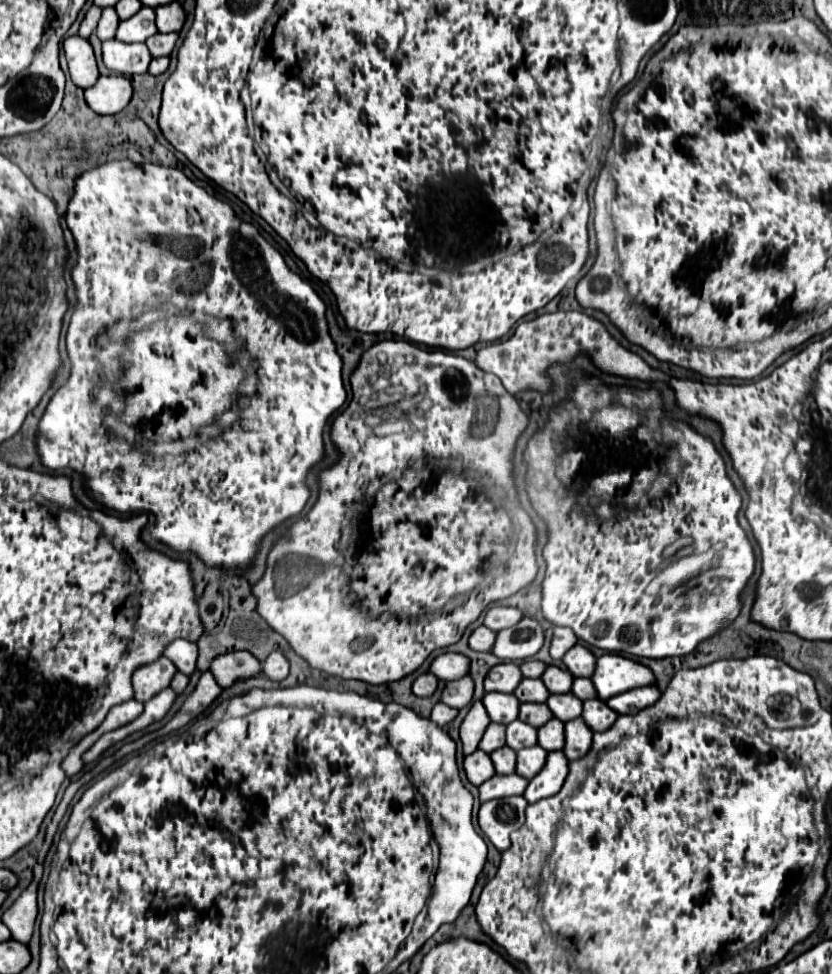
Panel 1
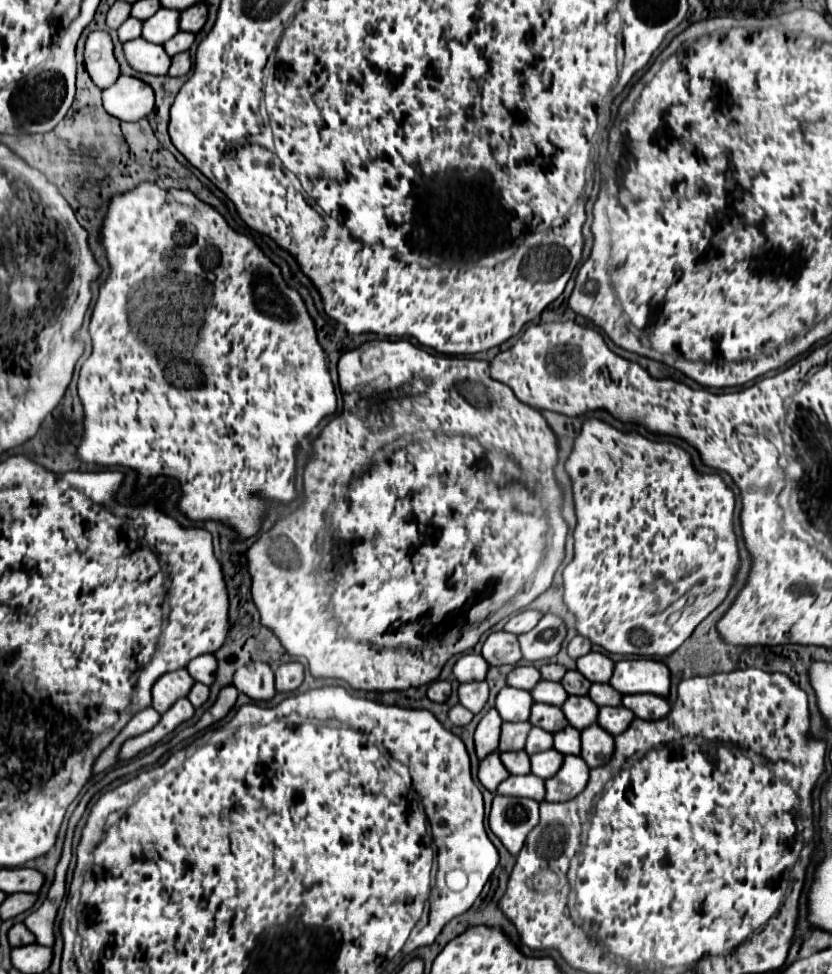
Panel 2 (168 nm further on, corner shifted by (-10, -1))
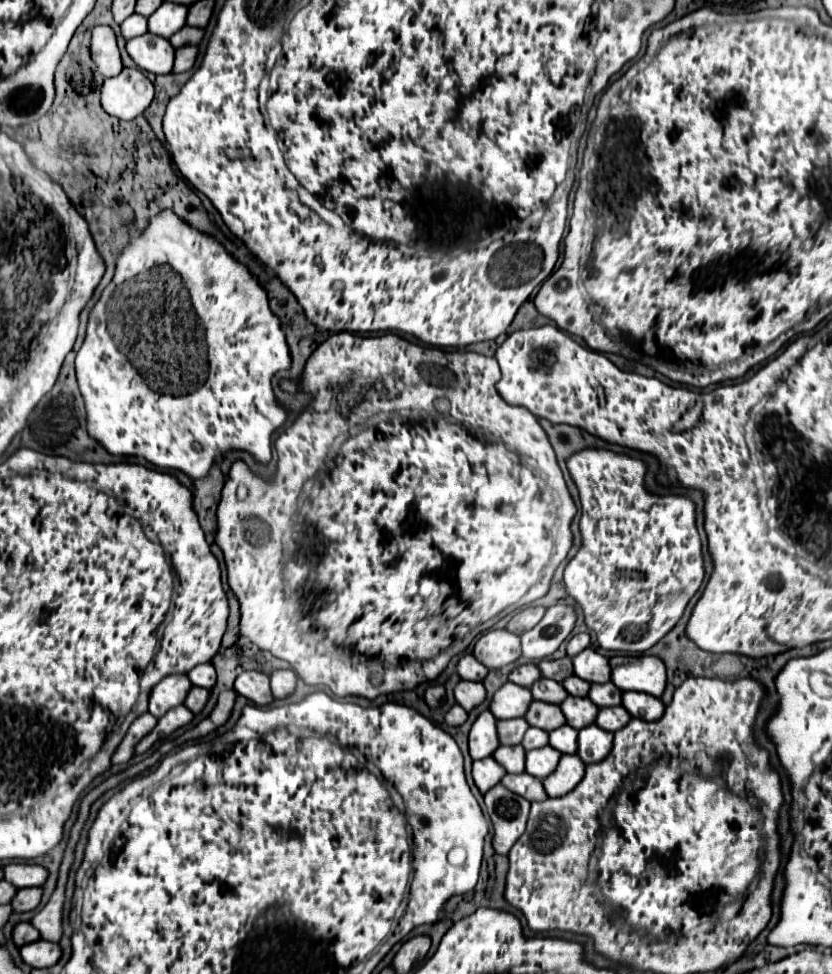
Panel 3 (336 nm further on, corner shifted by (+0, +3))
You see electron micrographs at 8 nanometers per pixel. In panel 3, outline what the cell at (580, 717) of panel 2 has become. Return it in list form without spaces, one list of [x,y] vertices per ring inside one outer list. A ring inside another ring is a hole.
[[[568,696],[562,704],[560,704],[566,724],[572,726],[574,730],[580,730],[584,726],[590,726],[598,714],[598,706],[590,700],[590,698],[574,698]]]

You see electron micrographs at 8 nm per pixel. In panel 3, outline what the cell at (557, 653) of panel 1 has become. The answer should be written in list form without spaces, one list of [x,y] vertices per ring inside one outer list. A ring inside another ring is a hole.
[[[588,632],[576,634],[576,636],[572,636],[572,638],[568,640],[568,644],[566,644],[566,654],[572,658],[572,656],[576,656],[578,652],[582,652],[582,650],[588,648],[588,646],[590,646],[590,634],[588,634]]]

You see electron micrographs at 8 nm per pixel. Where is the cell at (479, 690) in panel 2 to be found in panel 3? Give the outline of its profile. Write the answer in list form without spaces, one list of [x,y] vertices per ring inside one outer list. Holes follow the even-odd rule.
[[[460,680],[454,688],[454,696],[456,696],[456,702],[466,710],[470,712],[474,706],[482,704],[484,698],[486,698],[486,690],[482,686],[482,682],[466,682],[466,680]]]

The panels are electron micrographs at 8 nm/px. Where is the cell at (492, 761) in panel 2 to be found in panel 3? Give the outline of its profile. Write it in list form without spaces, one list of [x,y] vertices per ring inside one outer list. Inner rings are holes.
[[[492,756],[474,762],[474,768],[472,768],[472,778],[482,794],[486,794],[486,790],[490,790],[490,786],[496,786],[504,774],[506,774],[506,770]]]

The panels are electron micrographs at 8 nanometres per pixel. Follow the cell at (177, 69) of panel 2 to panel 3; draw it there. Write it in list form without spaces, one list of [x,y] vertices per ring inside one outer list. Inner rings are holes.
[[[182,46],[182,48],[176,48],[172,72],[186,72],[186,70],[190,70],[190,68],[194,66],[196,52],[198,52],[196,46]]]

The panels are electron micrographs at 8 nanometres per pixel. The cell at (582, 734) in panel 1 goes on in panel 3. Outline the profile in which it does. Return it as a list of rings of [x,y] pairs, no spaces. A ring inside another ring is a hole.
[[[590,724],[578,732],[578,756],[584,764],[600,762],[612,748],[612,734]]]

